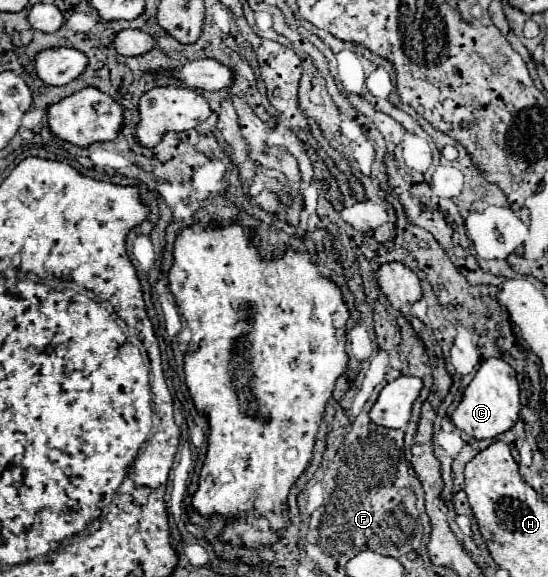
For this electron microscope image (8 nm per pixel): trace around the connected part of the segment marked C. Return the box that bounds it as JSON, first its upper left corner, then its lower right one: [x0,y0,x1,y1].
[451,358,519,440]

